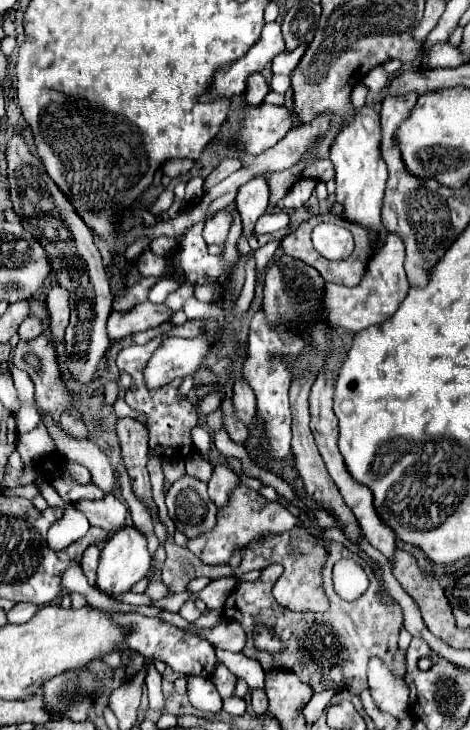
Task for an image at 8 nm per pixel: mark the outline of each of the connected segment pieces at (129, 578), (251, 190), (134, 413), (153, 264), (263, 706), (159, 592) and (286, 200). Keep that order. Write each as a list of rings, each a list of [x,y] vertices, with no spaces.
[[[123,526],[119,528],[103,546],[99,568],[97,568],[97,584],[103,592],[127,592],[135,582],[145,578],[149,574],[151,566],[151,554],[147,550],[147,538],[135,528],[135,526]]]
[[[257,176],[257,178],[249,180],[247,184],[243,184],[235,198],[235,206],[243,220],[243,232],[237,242],[237,248],[239,248],[241,256],[247,256],[249,254],[247,240],[253,234],[253,226],[255,226],[257,218],[267,212],[267,206],[269,206],[269,184],[267,184],[265,176]]]
[[[118,399],[114,403],[113,408],[118,417],[131,417],[147,426],[147,418],[145,418],[145,414],[141,414],[141,412],[130,408],[123,399]]]
[[[145,252],[137,264],[137,270],[141,276],[161,276],[163,268],[165,268],[165,258],[159,258],[151,252]]]
[[[253,688],[253,690],[251,690],[251,704],[253,704],[253,710],[255,710],[257,714],[265,712],[265,710],[267,710],[267,696],[265,696],[265,690]]]
[[[151,578],[151,580],[149,580],[149,586],[147,586],[147,590],[145,590],[145,594],[147,594],[151,600],[159,600],[161,596],[169,596],[171,590],[169,590],[169,586],[167,586],[165,582]]]
[[[299,180],[295,186],[289,188],[289,192],[277,202],[277,208],[279,210],[295,210],[295,208],[301,208],[305,202],[307,202],[307,194],[311,196],[313,188],[315,188],[317,182],[311,182],[311,180]]]

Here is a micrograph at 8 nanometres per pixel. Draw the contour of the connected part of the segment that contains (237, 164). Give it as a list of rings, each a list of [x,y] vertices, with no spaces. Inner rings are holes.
[[[231,156],[231,158],[225,158],[225,160],[221,160],[221,164],[205,178],[205,188],[211,188],[211,186],[215,186],[217,182],[221,182],[221,180],[225,180],[229,174],[233,174],[233,172],[237,172],[241,168],[241,160],[239,158],[235,158],[235,156]]]

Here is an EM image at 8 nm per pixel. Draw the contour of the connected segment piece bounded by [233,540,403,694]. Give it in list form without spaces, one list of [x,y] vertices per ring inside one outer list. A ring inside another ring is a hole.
[[[325,540],[325,544],[329,550],[329,560],[323,568],[323,586],[325,586],[327,598],[331,600],[331,608],[327,612],[309,614],[283,608],[271,594],[273,584],[281,576],[281,566],[275,564],[275,566],[265,568],[261,572],[259,580],[241,582],[239,588],[233,590],[233,600],[235,600],[235,610],[237,610],[235,620],[241,622],[241,626],[245,626],[245,630],[247,630],[247,646],[243,648],[243,654],[249,658],[255,658],[265,670],[269,670],[269,668],[295,670],[295,674],[299,674],[299,678],[303,678],[303,682],[311,684],[313,692],[319,692],[323,688],[333,688],[339,682],[347,682],[349,692],[359,694],[363,688],[367,688],[367,660],[371,656],[383,658],[387,662],[387,666],[391,668],[399,630],[403,626],[403,610],[395,600],[393,600],[393,604],[385,604],[383,596],[379,594],[379,580],[375,578],[373,568],[357,552],[351,552],[351,548],[343,546],[341,542]],[[341,558],[357,560],[366,569],[369,580],[371,580],[369,590],[355,602],[345,602],[333,592],[331,570],[333,570],[333,564]],[[255,626],[267,626],[267,628],[271,626],[273,634],[285,644],[285,650],[279,654],[255,650],[255,644],[253,644]],[[323,680],[327,680],[331,684],[321,684]]]

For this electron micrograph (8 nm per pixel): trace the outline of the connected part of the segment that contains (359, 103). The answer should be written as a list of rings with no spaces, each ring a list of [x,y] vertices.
[[[361,82],[355,86],[351,93],[351,102],[355,109],[361,108],[365,105],[367,93],[368,88],[364,83]]]

